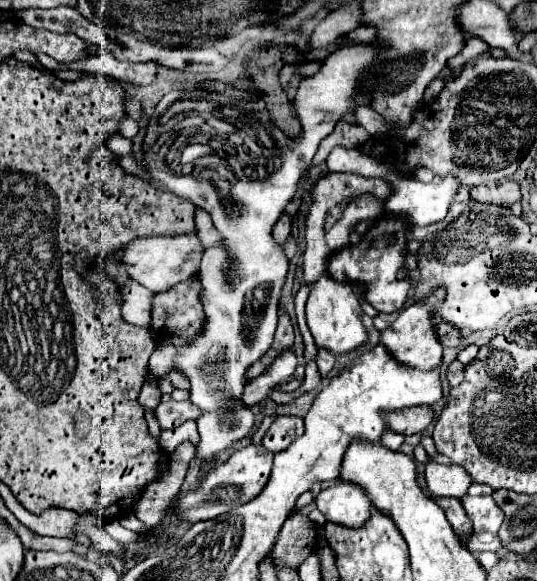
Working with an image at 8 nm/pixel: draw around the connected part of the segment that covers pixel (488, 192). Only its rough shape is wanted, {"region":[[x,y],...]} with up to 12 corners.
{"region":[[514,181],[504,185],[478,185],[470,197],[488,205],[512,205],[520,201]]}

